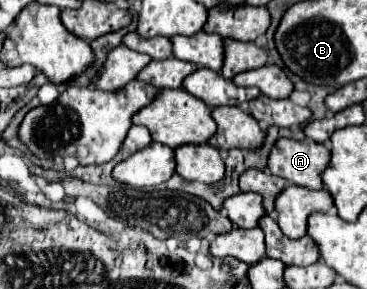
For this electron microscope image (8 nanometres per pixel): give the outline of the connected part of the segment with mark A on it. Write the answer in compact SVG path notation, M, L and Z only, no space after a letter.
M280 137L268 155L268 169L294 185L320 189L320 173L328 165L328 159L330 151L326 145Z

